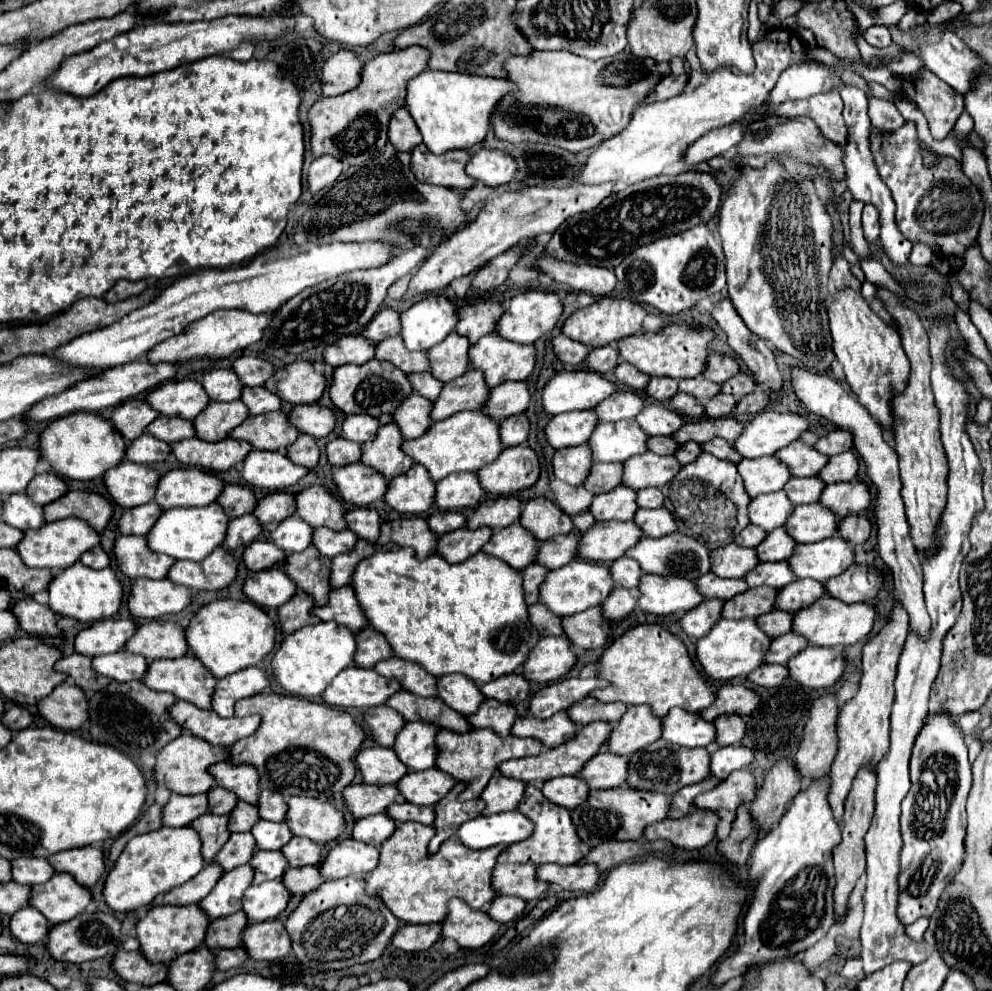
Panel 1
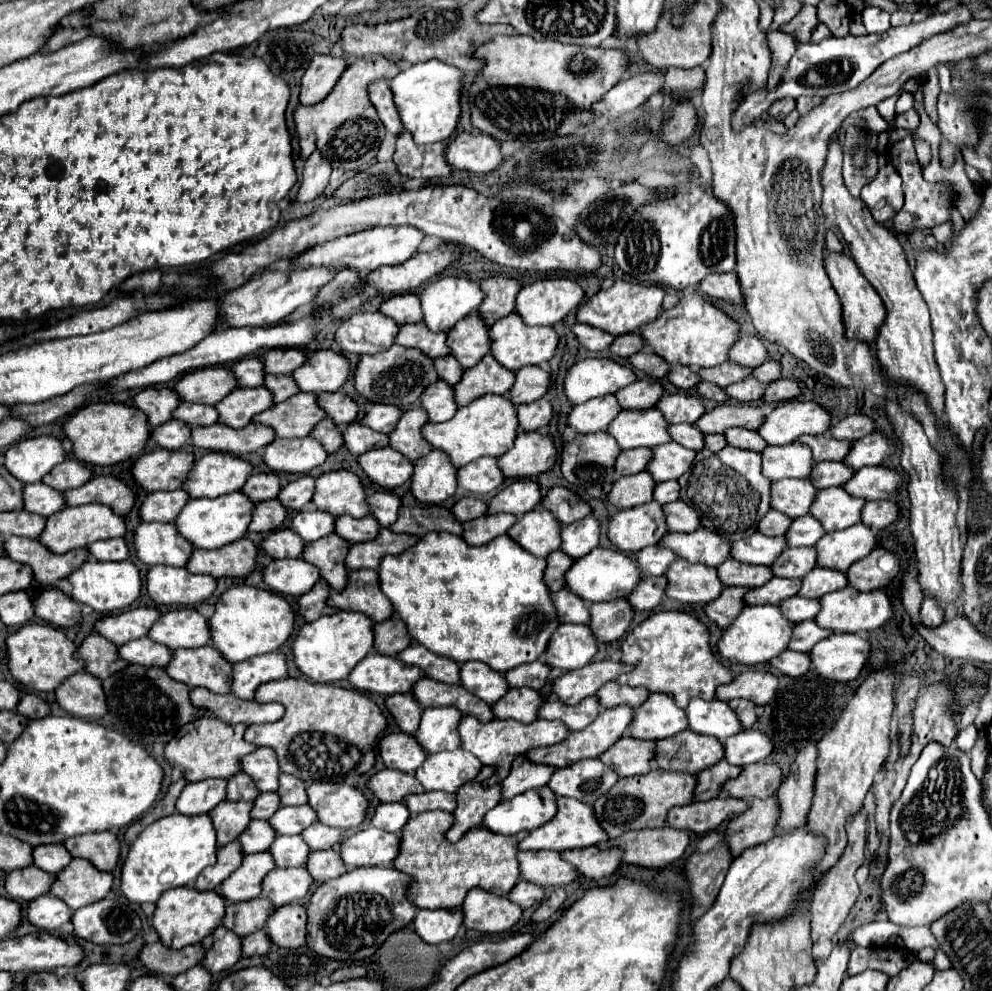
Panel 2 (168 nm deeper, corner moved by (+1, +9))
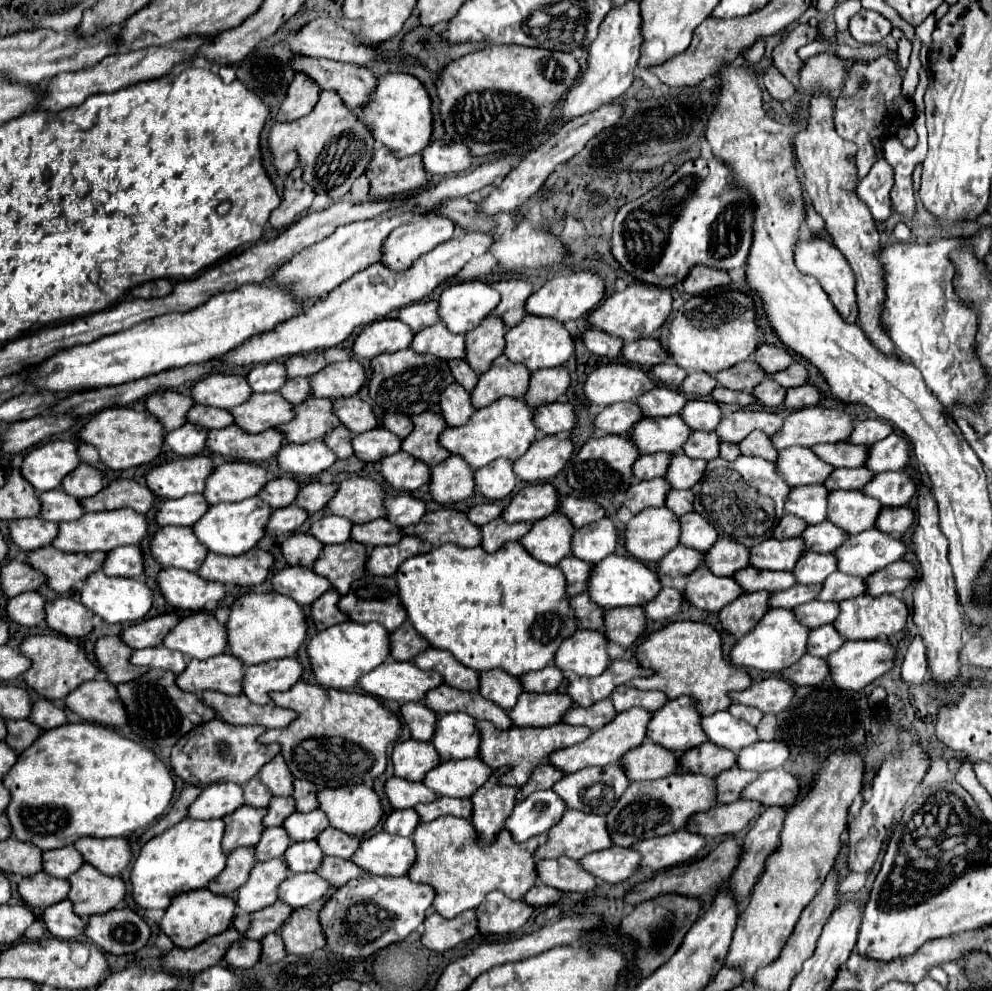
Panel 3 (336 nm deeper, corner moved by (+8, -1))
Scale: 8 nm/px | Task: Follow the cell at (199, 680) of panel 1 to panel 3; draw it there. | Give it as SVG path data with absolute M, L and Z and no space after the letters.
M218 654L208 660L190 658L186 670L176 676L176 686L184 692L194 694L214 690L228 696L236 696L242 690L242 672L242 664L230 654Z

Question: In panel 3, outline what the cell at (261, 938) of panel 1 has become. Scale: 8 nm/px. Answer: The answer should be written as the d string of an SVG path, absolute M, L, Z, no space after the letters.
M308 906L296 908L278 934L282 936L288 954L302 956L324 948L324 934L318 924L318 906L314 906L314 910Z

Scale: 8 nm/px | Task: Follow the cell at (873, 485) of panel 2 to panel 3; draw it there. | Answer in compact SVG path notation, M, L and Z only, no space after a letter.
M904 470L882 472L876 474L870 484L862 488L862 492L870 498L880 500L882 506L906 506L916 494L916 484Z

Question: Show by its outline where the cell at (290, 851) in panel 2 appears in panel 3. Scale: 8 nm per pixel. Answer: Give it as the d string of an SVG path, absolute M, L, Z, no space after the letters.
M314 840L294 842L284 852L284 862L286 862L286 866L292 874L314 872L320 866L322 858L324 858L324 854L322 854L320 846Z

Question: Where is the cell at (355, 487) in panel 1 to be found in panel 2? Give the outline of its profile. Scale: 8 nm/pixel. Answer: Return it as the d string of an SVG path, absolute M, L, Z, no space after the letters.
M391 446L385 448L375 448L359 456L359 464L365 470L365 474L375 480L379 486L385 488L397 488L411 480L413 476L413 462Z

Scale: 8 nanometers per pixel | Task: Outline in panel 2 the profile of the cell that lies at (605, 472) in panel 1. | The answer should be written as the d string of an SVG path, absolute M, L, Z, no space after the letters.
M651 448L623 450L621 456L617 458L617 472L619 474L637 474L637 472L643 472L651 458L653 458Z

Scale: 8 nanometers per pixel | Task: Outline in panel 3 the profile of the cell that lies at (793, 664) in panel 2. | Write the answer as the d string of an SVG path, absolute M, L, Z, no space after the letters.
M802 656L794 666L782 670L782 676L794 686L814 686L828 676L828 664L824 658Z

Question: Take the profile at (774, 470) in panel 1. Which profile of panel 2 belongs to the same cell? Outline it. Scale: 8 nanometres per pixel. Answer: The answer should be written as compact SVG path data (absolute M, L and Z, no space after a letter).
M801 442L767 446L763 452L763 472L773 482L781 478L809 478L813 466L813 452Z

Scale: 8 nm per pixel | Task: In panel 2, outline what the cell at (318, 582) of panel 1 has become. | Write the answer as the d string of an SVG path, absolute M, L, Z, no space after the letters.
M337 534L325 536L325 540L315 540L313 544L305 546L303 560L309 560L313 566L317 566L321 578L325 578L333 590L343 592L349 576L349 568L345 566L349 546L351 544Z

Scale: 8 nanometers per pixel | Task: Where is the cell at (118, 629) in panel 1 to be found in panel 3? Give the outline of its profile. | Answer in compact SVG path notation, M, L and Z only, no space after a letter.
M164 612L154 618L142 620L134 626L128 626L120 632L120 640L130 648L148 648L162 644L162 638L170 632L172 626L176 626L178 616L174 612Z

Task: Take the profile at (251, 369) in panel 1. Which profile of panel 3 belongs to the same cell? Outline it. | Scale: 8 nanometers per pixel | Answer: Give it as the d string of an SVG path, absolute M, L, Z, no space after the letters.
M310 352L310 354L298 354L298 356L290 356L286 362L286 374L288 378L298 378L298 376L304 376L304 378L310 378L312 374L316 374L318 370L322 370L326 366L326 360L322 354L316 354L316 352Z

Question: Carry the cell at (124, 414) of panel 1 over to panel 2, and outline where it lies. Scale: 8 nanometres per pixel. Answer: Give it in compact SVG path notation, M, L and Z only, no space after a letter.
M145 388L133 398L133 406L147 414L151 428L171 420L171 414L179 406L179 402L179 394L171 388Z

